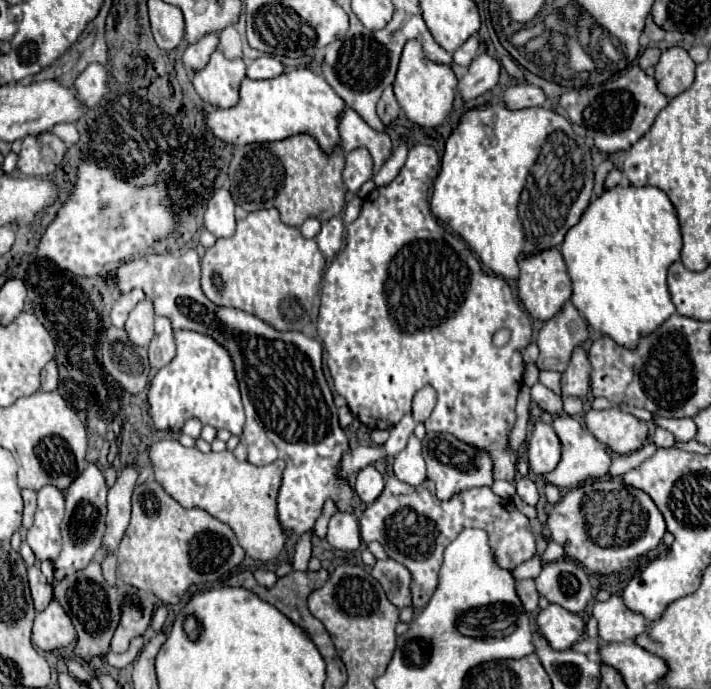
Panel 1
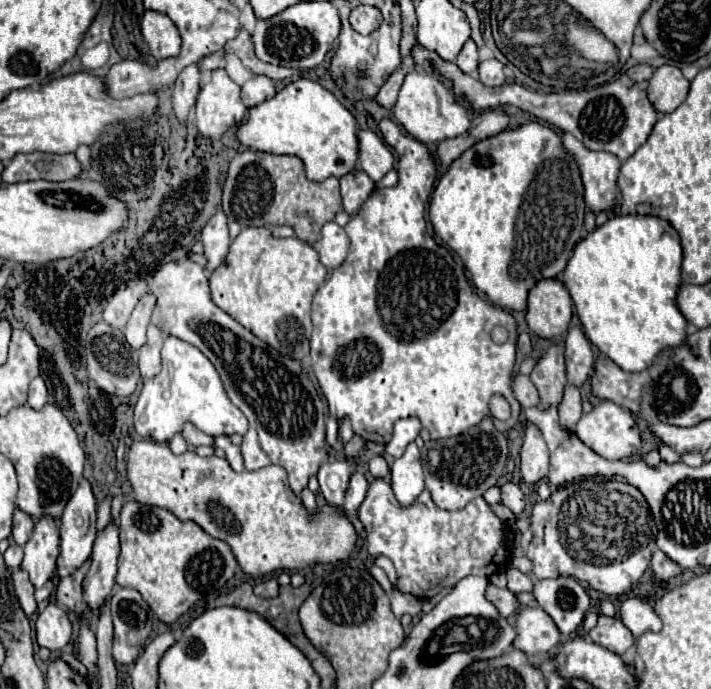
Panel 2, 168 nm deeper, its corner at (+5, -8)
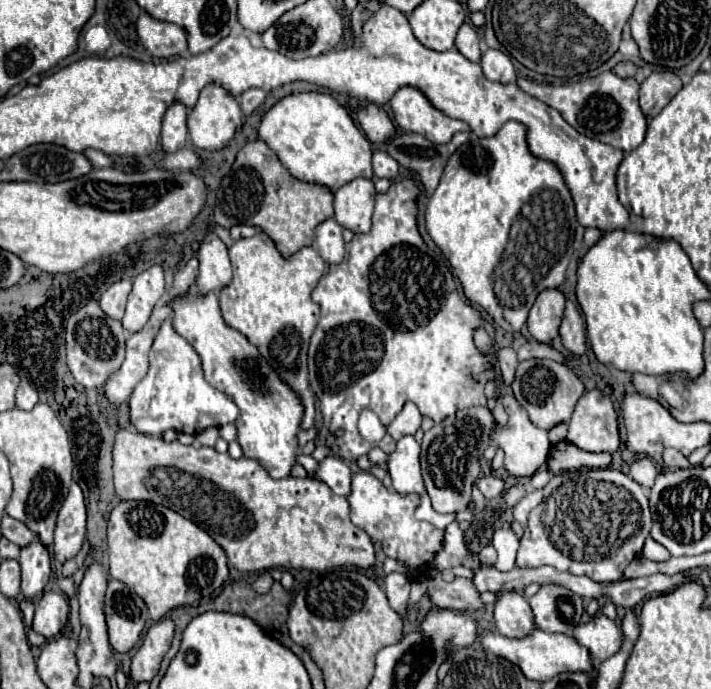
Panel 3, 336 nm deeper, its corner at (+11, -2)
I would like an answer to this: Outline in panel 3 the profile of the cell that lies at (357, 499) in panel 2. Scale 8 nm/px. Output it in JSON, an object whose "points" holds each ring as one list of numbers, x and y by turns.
{"points":[[330,454,320,462,318,474,322,482,326,482,338,496,348,496,352,488,352,470,350,466,336,454]]}

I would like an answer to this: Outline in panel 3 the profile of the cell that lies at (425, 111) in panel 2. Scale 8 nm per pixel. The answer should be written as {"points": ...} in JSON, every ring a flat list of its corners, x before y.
{"points":[[402,86,390,100,396,124,406,130,420,134,436,144,446,144,456,132,470,130,462,120,454,120,434,108,424,92,414,86]]}

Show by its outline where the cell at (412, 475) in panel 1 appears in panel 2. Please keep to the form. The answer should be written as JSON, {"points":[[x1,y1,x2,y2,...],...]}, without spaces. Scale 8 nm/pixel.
{"points":[[412,442,406,452,394,460,392,468,392,490,402,506,408,506,424,490,424,472,420,464,420,450]]}

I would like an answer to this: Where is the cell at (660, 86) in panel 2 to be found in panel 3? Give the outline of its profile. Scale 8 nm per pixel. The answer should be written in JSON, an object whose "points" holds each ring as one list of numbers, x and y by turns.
{"points":[[660,70,652,72,642,84,640,84,640,108,648,118,654,118,682,88,682,80,670,72]]}

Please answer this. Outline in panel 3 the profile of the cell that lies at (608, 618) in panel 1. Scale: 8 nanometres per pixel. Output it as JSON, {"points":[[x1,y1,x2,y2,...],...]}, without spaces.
{"points":[[596,612,590,622,576,626,574,638,590,650,596,662,604,662,612,654,616,654,616,650,620,650,624,634,614,620,610,620,602,612]]}

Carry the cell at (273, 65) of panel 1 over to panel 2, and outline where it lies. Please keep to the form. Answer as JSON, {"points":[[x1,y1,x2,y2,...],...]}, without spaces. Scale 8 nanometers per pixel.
{"points":[[256,76,242,86,242,102,246,104,246,108,254,108,260,102,272,98,274,94,274,82,268,76]]}

